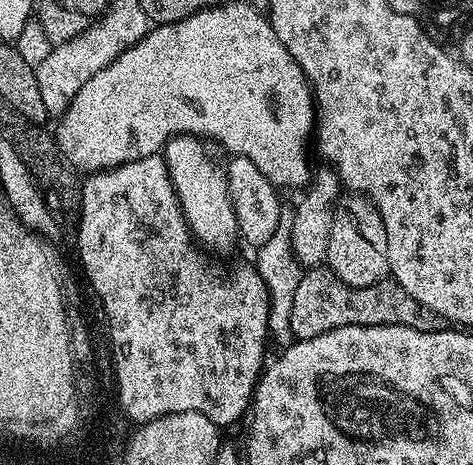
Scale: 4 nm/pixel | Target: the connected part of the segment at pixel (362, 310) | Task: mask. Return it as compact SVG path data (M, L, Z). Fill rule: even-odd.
M320 263L306 268L297 281L293 301L287 307L289 329L296 340L306 341L348 325L403 325L407 321L405 305L403 287L395 280L386 279L371 287L351 287L340 281L328 264Z

